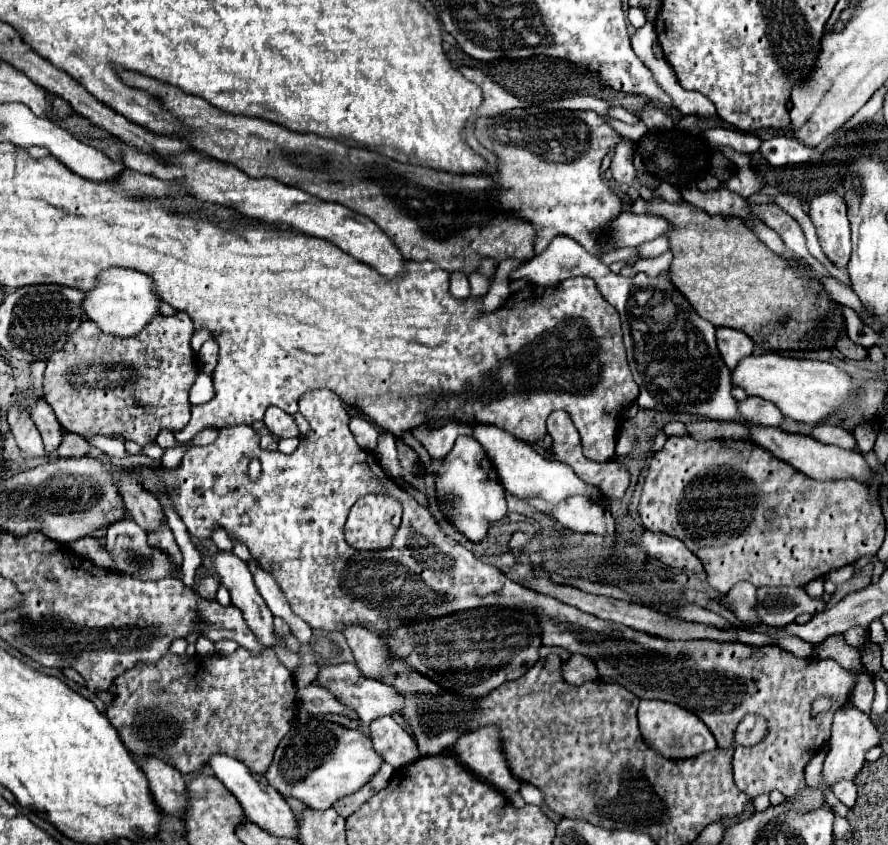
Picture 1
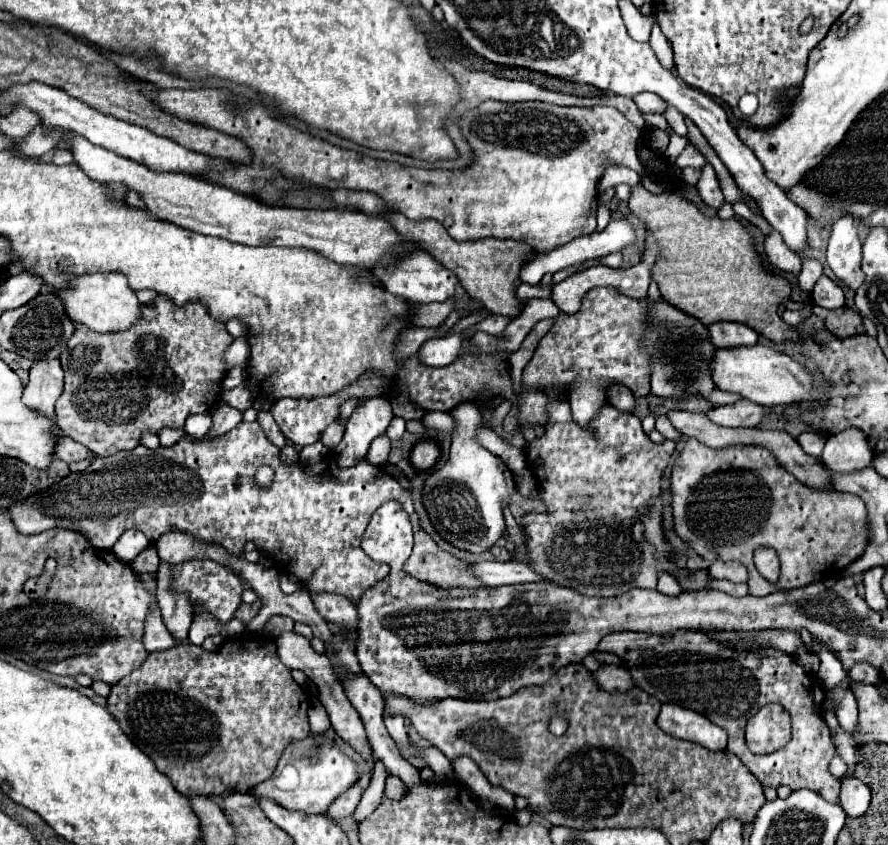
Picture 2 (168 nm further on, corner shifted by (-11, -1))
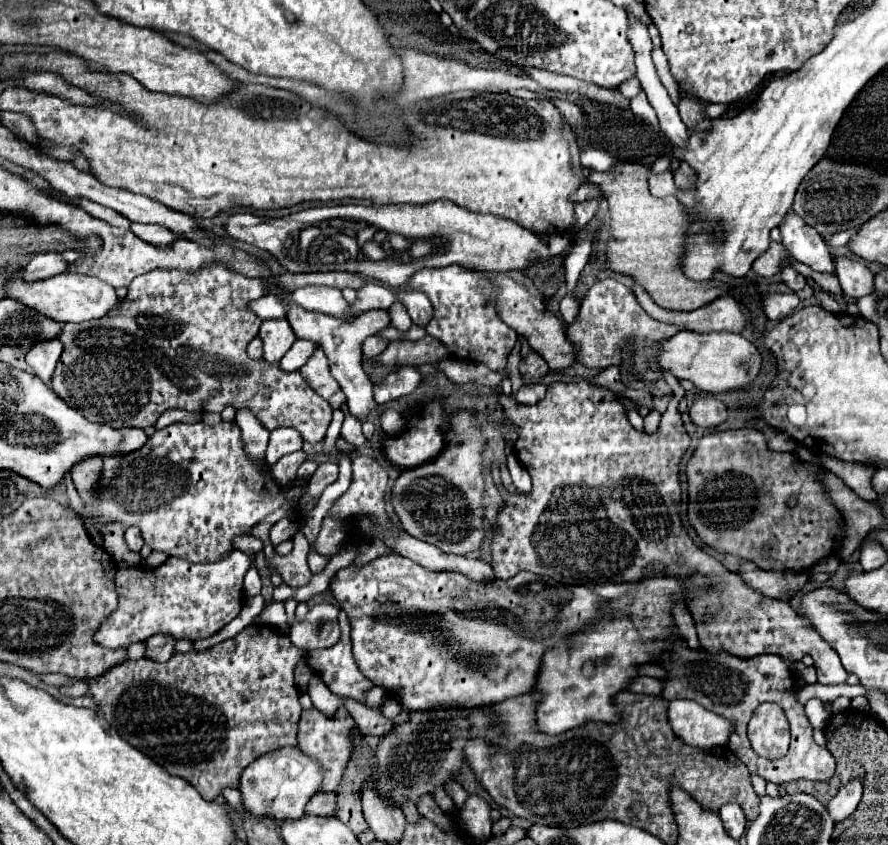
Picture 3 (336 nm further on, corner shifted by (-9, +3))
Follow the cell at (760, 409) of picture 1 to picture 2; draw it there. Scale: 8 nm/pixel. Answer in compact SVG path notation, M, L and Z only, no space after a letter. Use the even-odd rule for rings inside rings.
M739 399L733 405L711 409L707 417L713 419L713 423L725 425L725 427L755 427L763 417L763 407L753 401Z

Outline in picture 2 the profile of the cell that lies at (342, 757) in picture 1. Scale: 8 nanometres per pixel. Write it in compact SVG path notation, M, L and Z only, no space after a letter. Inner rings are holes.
M309 735L307 739L293 741L283 751L273 777L251 787L249 795L271 799L277 805L287 807L289 811L325 813L329 803L333 803L333 799L337 799L337 795L341 795L343 791L347 791L355 783L355 779L355 763L337 749L333 739Z

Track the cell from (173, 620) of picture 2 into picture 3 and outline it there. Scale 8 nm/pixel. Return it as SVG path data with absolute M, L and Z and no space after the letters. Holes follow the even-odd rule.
M153 635L147 639L147 657L155 661L167 661L175 653L175 641L171 635Z

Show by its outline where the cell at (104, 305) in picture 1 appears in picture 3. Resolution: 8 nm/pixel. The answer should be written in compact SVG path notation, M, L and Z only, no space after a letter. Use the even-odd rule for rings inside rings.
M59 273L55 277L49 277L41 283L23 283L21 277L17 277L9 287L7 295L13 299L19 299L27 307L33 307L41 311L43 315L59 321L59 323L85 323L91 319L101 319L111 311L115 305L119 305L119 297L115 293L115 287L109 283L103 283L97 277L83 275L83 273Z

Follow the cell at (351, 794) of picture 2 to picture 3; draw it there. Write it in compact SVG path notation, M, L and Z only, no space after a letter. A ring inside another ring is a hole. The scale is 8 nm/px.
M319 791L307 803L305 813L311 813L311 815L335 815L335 809L337 809L337 793Z

